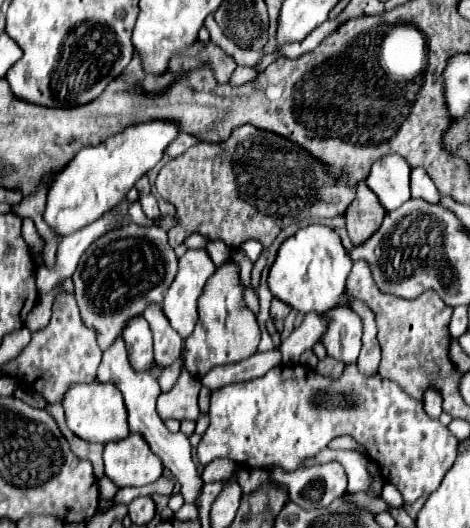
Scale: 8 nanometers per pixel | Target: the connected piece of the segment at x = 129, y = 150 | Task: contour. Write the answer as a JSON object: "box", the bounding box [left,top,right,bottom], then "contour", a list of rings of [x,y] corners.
{"box":[44,121,178,235],"contour":[[[148,121],[132,125],[126,131],[108,137],[98,145],[82,147],[72,161],[60,169],[48,191],[48,203],[44,209],[44,221],[58,235],[70,235],[100,219],[106,211],[126,199],[134,183],[152,169],[164,155],[170,141],[178,135],[178,129],[170,121]]]}

